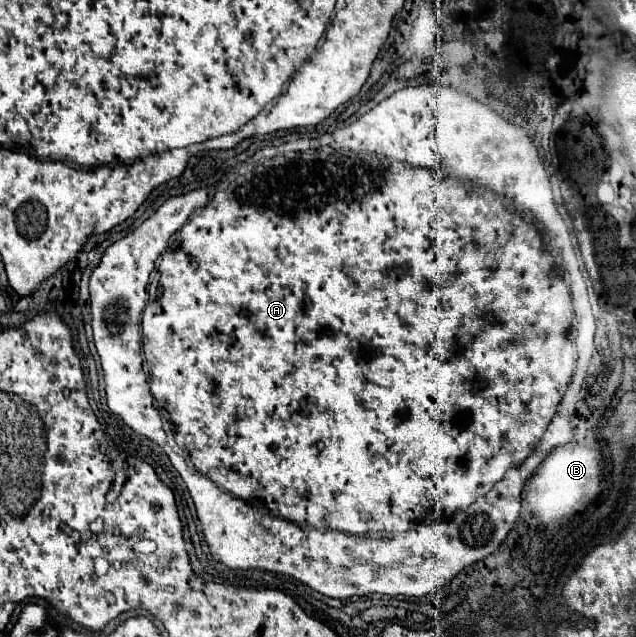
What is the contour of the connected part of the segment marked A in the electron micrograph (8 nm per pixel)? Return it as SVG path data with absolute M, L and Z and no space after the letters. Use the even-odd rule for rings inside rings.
M422 84L422 86L408 86L408 88L404 88L404 90L398 90L398 92L396 92L396 94L392 94L392 96L390 96L390 98L386 98L386 100L384 100L384 102L380 102L380 104L378 104L378 106L376 106L376 108L374 108L374 110L370 110L370 112L366 112L366 114L364 114L364 116L360 116L360 118L358 118L358 120L356 120L356 122L354 122L354 124L350 124L350 126L348 126L348 128L342 128L342 130L336 130L336 132L332 132L332 133L325 133L325 134L323 134L323 135L321 135L321 136L320 136L320 137L318 137L318 138L314 138L314 139L312 139L312 140L306 140L306 139L305 139L305 138L298 138L298 139L296 139L296 140L293 140L293 141L289 141L289 142L286 142L286 143L283 143L283 144L281 144L281 145L279 145L279 146L278 146L278 147L277 147L277 146L267 146L267 147L265 147L265 148L262 148L262 149L260 149L260 150L258 150L258 152L256 152L256 158L254 158L254 156L252 156L252 158L248 158L248 160L246 160L246 162L244 162L244 164L240 164L240 168L238 168L238 172L234 172L234 174L226 174L226 176L224 176L224 178L222 178L222 180L220 180L220 182L218 182L218 186L216 186L216 192L214 192L214 196L212 196L212 198L210 198L210 200L208 200L208 192L206 192L206 188L198 188L198 190L192 190L192 192L188 192L188 194L182 194L182 196L172 196L172 198L168 198L168 200L166 200L166 202L164 202L164 204L162 204L162 206L160 206L160 208L158 208L158 210L156 210L156 212L154 212L154 214L152 214L152 216L150 216L150 218L148 218L148 220L146 220L146 222L142 222L142 224L140 224L140 226L138 226L138 228L136 228L136 230L134 230L134 232L132 232L132 234L128 234L128 236L126 236L126 238L120 238L120 240L118 240L118 242L114 242L114 244L112 244L112 246L108 246L108 250L106 250L106 252L104 252L104 256L102 256L102 260L100 260L100 264L98 264L98 266L96 266L96 268L94 268L94 272L92 272L92 276L90 276L90 306L92 306L92 318L94 318L94 320L92 320L92 330L94 330L94 344L96 344L96 350L98 350L98 356L100 356L100 364L102 364L102 370L104 370L104 380L106 380L106 396L108 396L108 408L110 408L110 410L112 410L112 414L116 414L116 416L118 416L118 418L120 418L120 420L122 420L122 422L124 422L124 424L128 424L128 426L130 426L130 428L132 428L132 430L134 430L134 432L138 432L138 434L140 434L140 436L146 436L146 438L150 438L150 440L152 440L152 442L156 442L156 444L158 444L158 446L160 446L160 448L162 448L162 450L164 450L164 452L166 452L166 454L168 454L168 458L170 458L170 462L172 462L172 466L174 466L174 468L176 468L176 470L178 470L178 474L180 474L180 476L182 476L182 478L184 478L184 482L186 482L186 486L188 486L188 492L190 492L190 494L192 494L192 500L194 500L194 504L196 504L196 512L198 512L198 518L200 518L200 524L202 524L202 532L204 532L204 538L206 538L206 544L208 544L208 548L210 548L210 554L212 554L212 558L214 558L214 560L216 560L216 562L218 562L218 564L224 564L224 566L228 566L228 568L232 568L232 570L266 570L266 572L276 572L276 574L284 574L284 576L292 576L292 578L296 578L296 580L298 580L298 582L304 582L304 584L306 584L306 586L310 586L310 588L314 588L314 590L316 590L316 592L320 592L320 594L324 594L324 596L328 596L328 598L340 598L340 600L344 600L344 598L350 598L350 596L366 596L366 594L372 594L372 592L378 592L378 594L390 594L390 596L398 596L398 594L402 594L402 596L415 596L415 597L418 597L418 598L419 598L419 597L421 597L421 596L425 596L425 595L427 595L427 594L428 594L428 593L430 593L430 592L434 592L434 591L436 591L436 590L437 590L437 589L438 589L438 588L440 588L440 586L444 586L444 584L446 584L446 582L448 582L448 580L452 580L452 578L454 578L454 576L456 576L456 574L458 574L458 572L462 572L462 570L464 570L464 568L466 568L466 566L472 566L472 564L476 564L476 562L480 562L480 560L484 560L484 558L486 558L486 556L490 556L490 554L492 554L492 552L494 552L494 550L496 550L496 548L498 548L498 546L500 546L500 544L502 544L502 542L504 542L504 538L506 538L506 534L508 534L508 532L510 532L510 530L512 530L512 526L514 526L514 522L516 522L516 520L518 520L518 512L520 512L520 500L522 500L522 496L520 496L520 494L522 494L522 484L524 484L524 480L526 480L526 478L528 478L528 476L532 476L532 474L534 474L534 470L536 470L536 468L538 468L538 466L540 466L540 464L542 464L542 460L544 460L544 458L546 458L546 454L550 454L550 452L552 452L552 450L554 450L554 448L556 448L556 446L560 446L560 444L566 444L566 442L570 442L570 440L572 440L572 428L570 428L570 420L568 420L568 414L556 414L556 410L558 410L558 404L560 404L560 400L562 400L562 396L564 396L564 392L566 392L566 388L568 388L568 384L570 384L570 378L572 378L572 374L574 374L574 362L572 362L572 358L568 358L568 356L562 356L562 346L564 346L564 342L566 342L566 338L568 338L568 332L570 332L570 326L572 326L572 318L574 318L574 308L572 308L572 298L574 298L574 306L576 306L576 318L578 318L578 338L576 338L576 344L578 344L578 350L594 350L594 346L592 346L592 338L594 338L594 318L592 318L592 314L590 314L590 306L588 306L588 294L586 294L586 286L572 286L572 296L570 296L570 284L568 284L568 280L566 280L566 278L564 278L564 274L562 274L562 272L558 272L558 270L556 270L556 266L554 266L554 258L552 258L552 254L550 254L550 252L548 252L548 250L546 250L546 244L544 244L544 240L542 240L542 236L540 236L540 232L538 232L538 228L536 228L536 224L534 224L534 218L532 218L532 214L524 214L524 212L518 212L518 210L516 210L516 208L514 208L514 204L512 204L512 202L510 202L510 200L506 200L506 198L504 198L504 196L506 196L506 198L512 198L512 200L514 200L514 204L516 204L516 206L518 206L518 208L526 208L526 210L530 210L530 212L532 212L532 214L534 214L534 218L538 218L538 220L542 220L542 222L544 222L544 224L546 224L546 228L550 228L550 230L552 230L552 232L554 232L554 230L566 230L566 228L564 228L564 222L562 222L562 218L560 218L560 216L558 216L558 212L556 212L556 206L554 206L554 200L552 200L552 186L550 186L550 180L548 180L548 174L546 174L546 168L544 168L544 164L542 164L542 160L540 160L540 156L538 156L538 150L536 150L536 146L534 146L534 144L532 144L532 140L530 140L530 138L528 138L528 134L526 134L526 130L524 130L524 128L520 128L520 126L514 126L514 124L510 124L510 122L506 122L506 120L504 120L504 118L502 118L502 116L498 116L498 114L496 114L496 112L494 112L494 110L492 110L492 108L490 108L490 106L486 106L486 104L482 104L482 102L478 102L478 100L474 100L474 98L470 98L470 96L468 96L468 94L462 94L462 92L458 92L458 90L454 90L454 88L444 88L444 86L430 86L430 84ZM198 208L202 208L202 212L198 212L198 214L196 214L196 216L192 216L192 218L190 218L190 214L192 214L192 212L194 212L194 210L198 210ZM154 266L156 266L156 272L154 272L154 280L152 280L152 292L154 292L154 294L152 294L152 298L150 298L150 302L148 302L148 304L146 304L146 300L147 300L147 297L148 297L148 295L147 295L147 290L146 290L146 288L147 288L147 286L148 286L148 278L150 278L150 272L152 272L152 270L154 270ZM142 308L144 308L144 316L142 316L142 334L144 334L144 356L146 356L146 374L148 374L148 378L150 378L150 390L152 390L152 392L150 392L150 390L148 390L148 378L146 378L146 374L144 374L144 370L142 370L142 338L140 338L140 314L142 314ZM162 422L163 422L163 426L164 426L164 427L168 427L168 428L169 428L169 427L170 427L170 428L171 428L171 430L167 430L167 432L171 432L171 433L167 433L167 437L168 437L168 440L169 440L169 441L170 441L170 443L169 443L169 444L170 444L170 445L171 445L171 447L172 447L172 448L173 448L173 450L172 450L172 448L170 448L170 446L168 446L168 442L166 442L166 432L164 432L164 430L162 430ZM512 466L518 466L518 468L514 468L514 474L516 474L516 476L512 476L512 478L508 478L508 480L504 480L504 482L500 482L500 480L502 480L502 478L504 478L504 474L506 474L506 470L508 470L508 468L512 468ZM292 522L296 522L296 524L300 524L300 526L308 526L308 528L330 528L330 530L324 530L324 532L322 532L322 530L304 530L304 528L300 528L300 526L296 526L296 524L292 524Z

